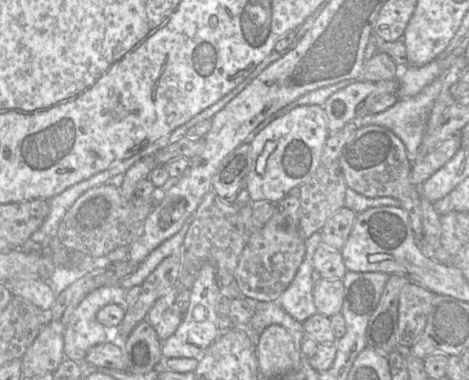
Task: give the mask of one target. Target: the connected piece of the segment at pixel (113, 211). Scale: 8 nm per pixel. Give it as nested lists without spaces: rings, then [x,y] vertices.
[[[103,184],[83,193],[69,208],[58,225],[56,236],[74,254],[103,258],[111,251],[129,247],[144,231],[153,201],[138,197],[126,199],[115,184]]]

